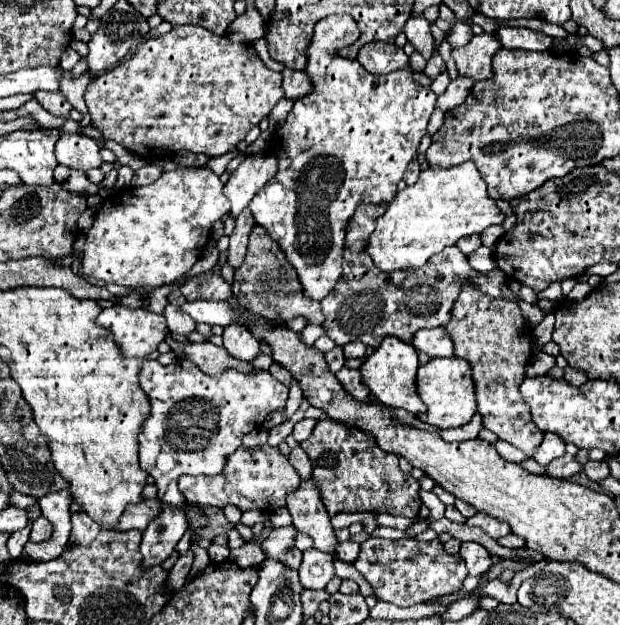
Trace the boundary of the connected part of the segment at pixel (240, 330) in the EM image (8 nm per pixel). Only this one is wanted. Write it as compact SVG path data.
M234 324L234 326L224 328L224 348L232 356L236 356L240 360L246 360L246 362L250 362L256 354L260 354L258 340L242 324Z

